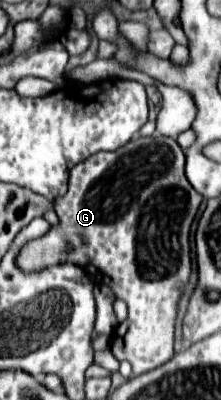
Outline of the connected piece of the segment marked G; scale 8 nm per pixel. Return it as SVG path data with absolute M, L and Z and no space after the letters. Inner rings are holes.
M162 135L134 137L124 147L94 153L90 159L70 169L68 193L62 199L56 199L60 225L52 227L42 239L24 245L18 255L18 267L24 267L24 271L36 271L40 267L70 261L90 273L94 281L100 281L100 273L108 277L108 281L102 283L112 287L116 297L128 305L128 319L116 329L110 351L118 361L128 361L134 375L146 373L174 355L178 301L192 273L188 235L200 203L202 195L198 195L184 175L184 153L176 139ZM66 245L72 245L70 253L66 253Z

